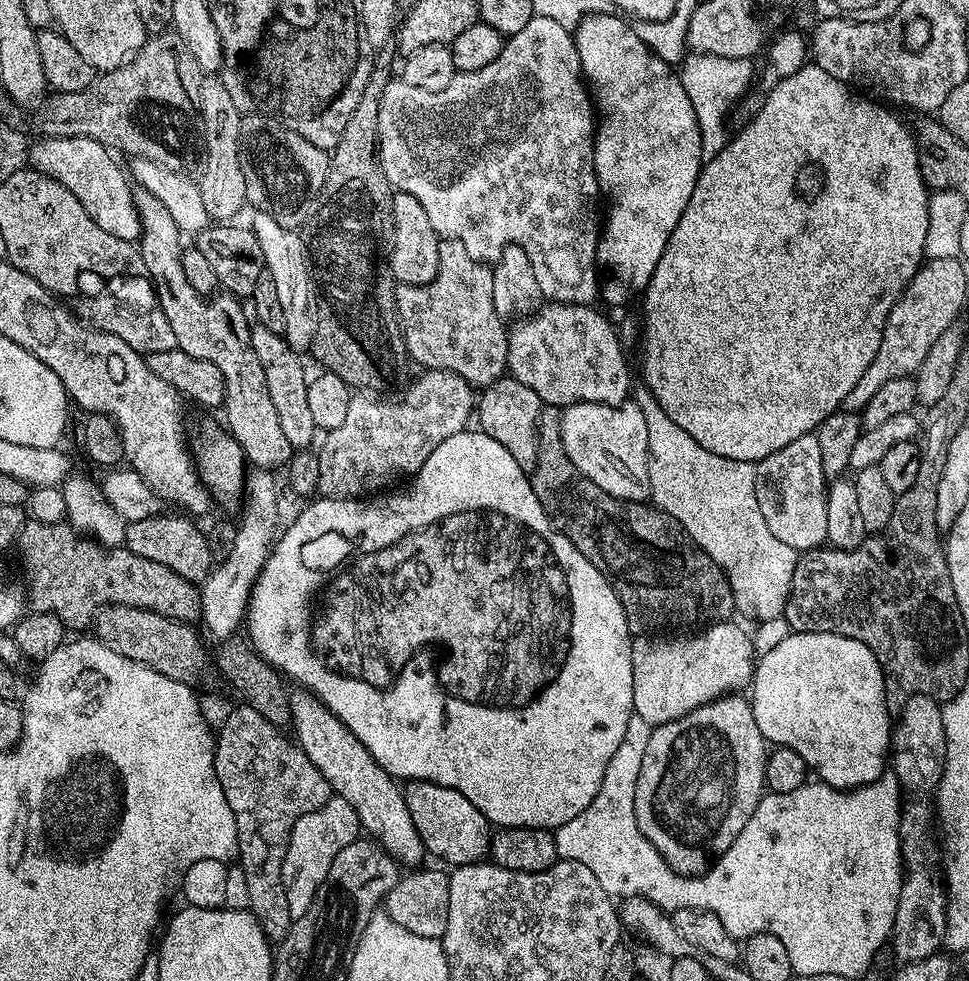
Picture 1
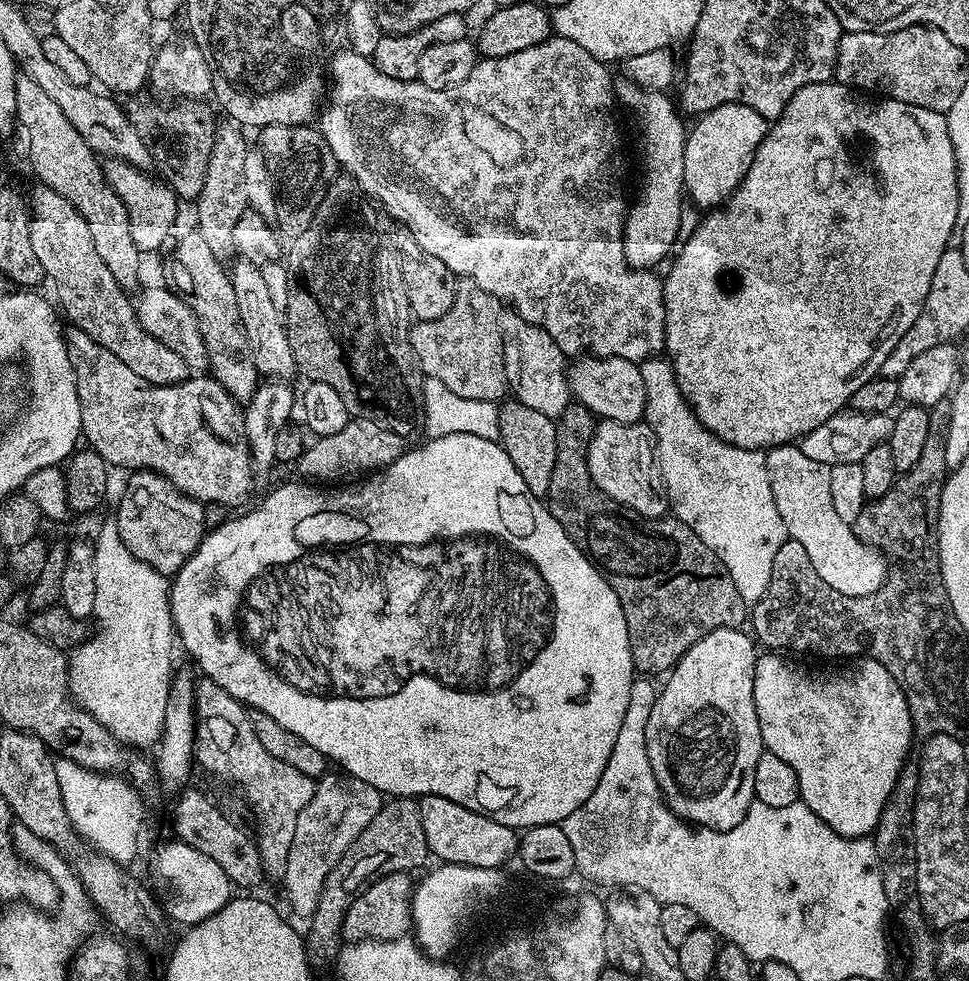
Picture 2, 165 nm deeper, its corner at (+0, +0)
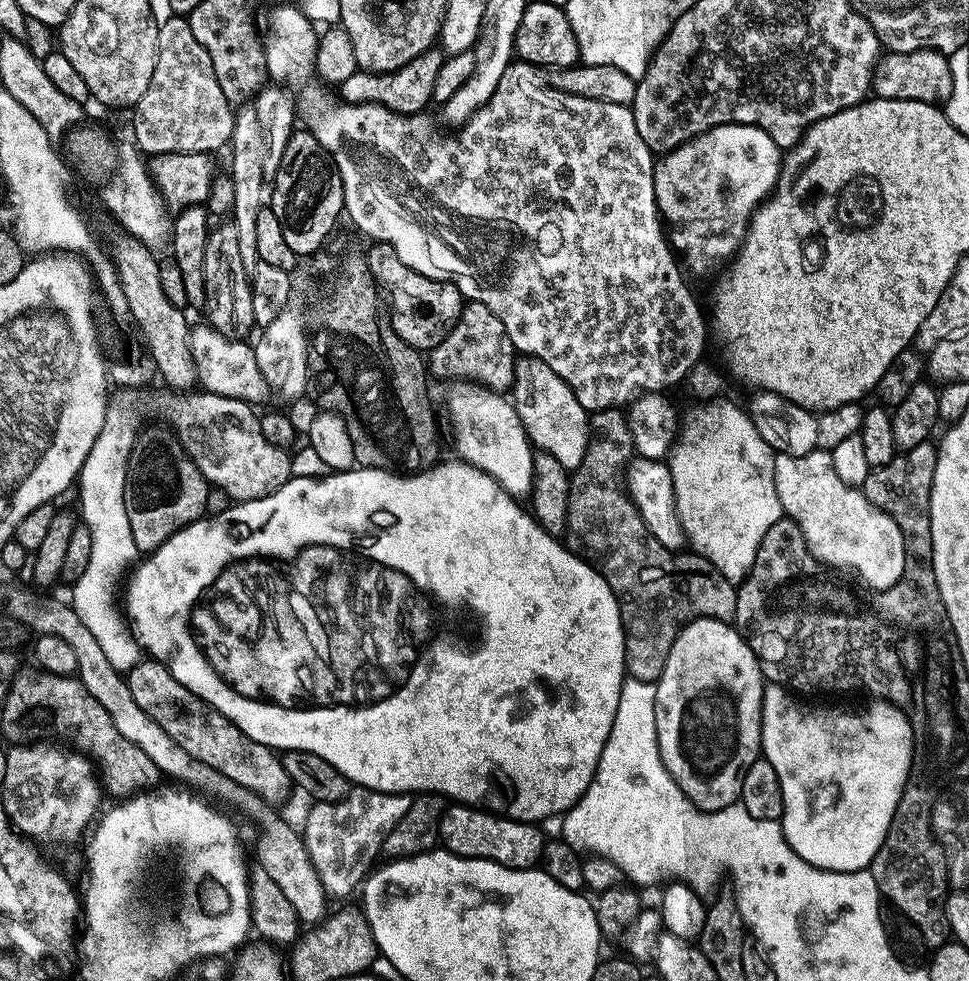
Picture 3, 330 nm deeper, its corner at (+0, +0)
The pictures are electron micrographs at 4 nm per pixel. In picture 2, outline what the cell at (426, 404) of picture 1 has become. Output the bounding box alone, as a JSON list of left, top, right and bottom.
[298,418,405,482]

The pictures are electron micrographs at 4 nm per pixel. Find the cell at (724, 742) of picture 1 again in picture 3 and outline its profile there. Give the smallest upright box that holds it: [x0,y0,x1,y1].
[655,620,765,812]

